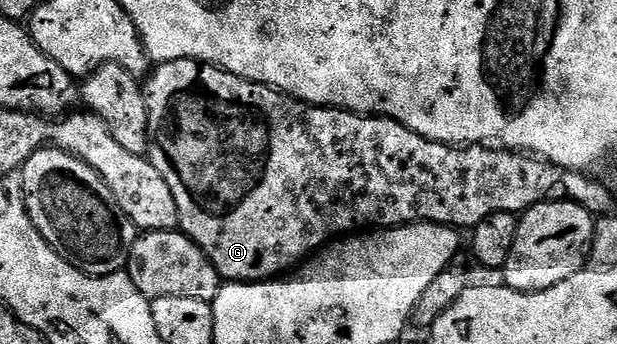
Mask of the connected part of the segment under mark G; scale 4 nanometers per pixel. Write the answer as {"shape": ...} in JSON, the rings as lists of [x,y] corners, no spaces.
{"shape":[[[178,58],[172,62],[158,63],[150,71],[147,80],[145,93],[151,133],[149,160],[153,168],[161,172],[165,184],[169,184],[169,192],[173,192],[173,200],[177,200],[179,230],[202,248],[205,256],[213,264],[213,268],[217,268],[220,279],[227,282],[266,282],[278,279],[290,271],[287,270],[290,266],[298,267],[300,263],[310,259],[332,240],[351,236],[356,232],[367,232],[372,228],[409,226],[412,222],[432,222],[438,226],[452,228],[464,228],[463,226],[473,228],[481,224],[481,220],[485,220],[490,214],[519,216],[530,206],[548,201],[554,195],[551,193],[562,184],[565,178],[564,171],[559,167],[526,152],[496,148],[491,144],[447,146],[444,142],[434,142],[405,128],[392,118],[355,114],[352,110],[337,110],[334,106],[315,106],[312,102],[303,102],[299,98],[292,98],[289,94],[282,94],[272,86],[230,74],[228,70],[223,70],[219,66],[195,62],[191,58]]]}

